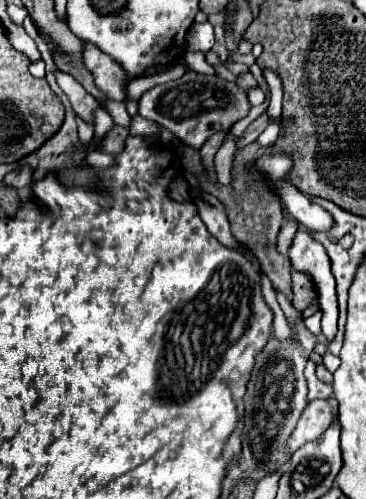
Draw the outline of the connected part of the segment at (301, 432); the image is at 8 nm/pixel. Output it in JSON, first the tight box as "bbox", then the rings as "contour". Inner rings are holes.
{"bbox":[288,399,338,453],"contour":[[[336,399],[310,401],[290,437],[288,451],[294,453],[308,441],[318,439],[322,435],[322,431],[326,431],[334,423],[334,419],[338,419],[338,401]]]}

